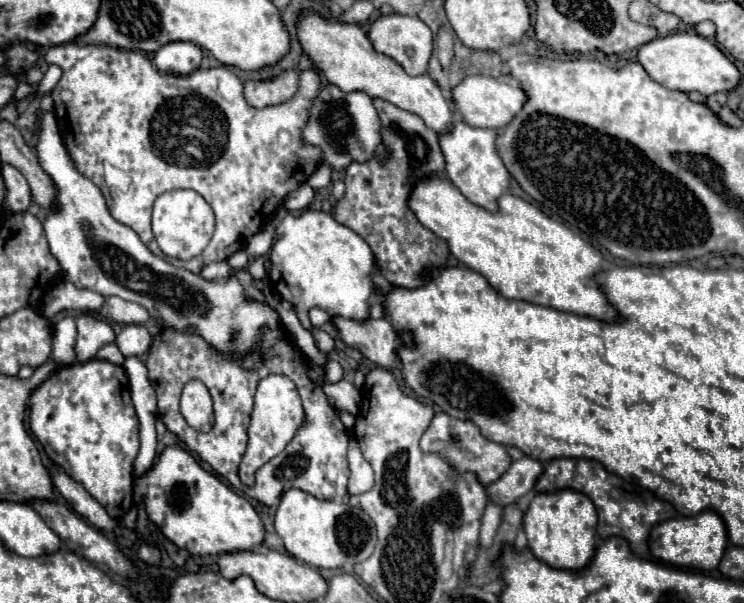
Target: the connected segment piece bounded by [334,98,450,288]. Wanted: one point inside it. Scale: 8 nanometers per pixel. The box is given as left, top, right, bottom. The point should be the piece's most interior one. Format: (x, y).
(374, 206)

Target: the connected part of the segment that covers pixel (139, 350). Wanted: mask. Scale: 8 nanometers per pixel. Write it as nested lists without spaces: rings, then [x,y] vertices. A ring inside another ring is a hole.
[[[132,324],[132,326],[124,326],[122,332],[116,336],[116,346],[120,348],[120,352],[124,354],[124,358],[128,356],[136,356],[142,358],[148,348],[150,348],[152,336],[148,334],[148,330],[140,324]]]

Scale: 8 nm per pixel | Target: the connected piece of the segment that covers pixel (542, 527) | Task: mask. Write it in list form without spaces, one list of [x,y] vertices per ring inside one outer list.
[[[576,490],[536,494],[524,514],[524,532],[532,554],[558,570],[582,570],[596,552],[596,508],[592,500]]]

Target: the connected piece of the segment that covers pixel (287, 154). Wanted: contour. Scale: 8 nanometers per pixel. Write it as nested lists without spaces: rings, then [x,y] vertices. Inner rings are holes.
[[[68,42],[68,44],[60,44],[60,46],[52,46],[44,52],[44,60],[48,64],[58,64],[64,74],[60,78],[60,82],[56,84],[56,88],[50,92],[52,98],[54,98],[54,114],[56,114],[56,120],[58,120],[58,126],[60,126],[60,134],[62,134],[62,140],[64,140],[64,146],[70,154],[70,158],[74,160],[74,166],[80,174],[84,174],[86,178],[90,178],[104,194],[106,198],[106,204],[108,204],[108,210],[112,214],[112,218],[116,218],[118,222],[130,226],[138,236],[140,240],[150,248],[150,252],[158,254],[158,256],[164,256],[154,240],[154,234],[150,230],[150,212],[152,212],[152,202],[156,200],[156,196],[160,196],[162,192],[168,192],[168,190],[176,190],[176,188],[193,189],[202,194],[202,198],[212,206],[214,214],[216,214],[216,230],[214,230],[214,236],[208,244],[208,248],[192,258],[192,260],[170,260],[174,266],[180,266],[180,268],[186,268],[186,270],[192,270],[192,272],[200,272],[204,268],[204,264],[210,264],[210,262],[220,262],[220,260],[226,260],[228,256],[232,256],[236,250],[240,250],[256,232],[258,228],[262,228],[262,224],[266,222],[268,214],[264,210],[264,206],[270,202],[270,212],[276,210],[286,194],[290,194],[294,188],[298,188],[298,184],[302,184],[318,166],[318,160],[320,160],[320,150],[318,148],[312,148],[312,146],[304,146],[302,144],[302,138],[300,138],[300,128],[306,124],[308,120],[308,104],[312,102],[312,96],[316,96],[316,92],[320,90],[320,76],[316,70],[302,70],[300,72],[300,84],[298,84],[298,90],[296,94],[282,102],[282,104],[276,104],[276,106],[266,106],[266,108],[252,108],[244,96],[242,96],[242,84],[238,80],[238,76],[226,68],[226,66],[216,66],[216,68],[198,68],[194,72],[190,72],[188,76],[174,76],[174,74],[162,74],[160,70],[156,70],[150,62],[150,58],[146,58],[144,54],[140,52],[128,52],[128,50],[116,50],[116,48],[108,48],[108,46],[84,46],[80,48],[78,44],[74,42]],[[64,90],[70,92],[70,96],[64,94]]]

